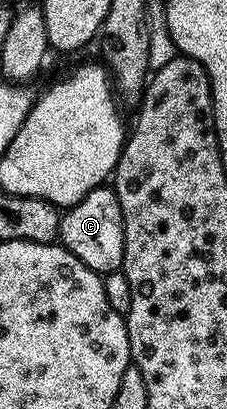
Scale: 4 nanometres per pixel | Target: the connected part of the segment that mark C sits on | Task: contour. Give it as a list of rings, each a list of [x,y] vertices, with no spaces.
[[[113,187],[93,188],[80,202],[69,205],[58,221],[58,240],[92,271],[99,274],[119,271],[124,258],[124,218]]]

